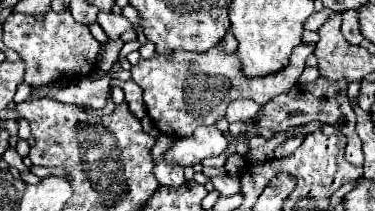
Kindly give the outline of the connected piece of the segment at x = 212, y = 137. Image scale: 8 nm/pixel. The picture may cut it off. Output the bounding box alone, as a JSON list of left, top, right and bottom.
[162,126,228,166]

